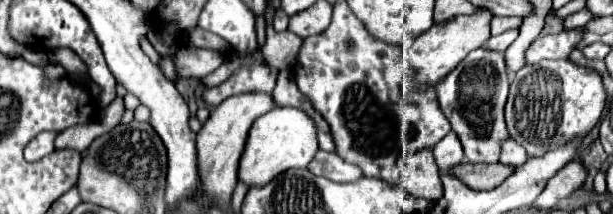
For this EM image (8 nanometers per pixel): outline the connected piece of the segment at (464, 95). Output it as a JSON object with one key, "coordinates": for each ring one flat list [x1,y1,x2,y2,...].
{"coordinates":[[477,48,473,50,445,80,437,86,437,98,445,118,451,122,453,132,459,136,465,158,473,164,499,162,501,144,509,138,503,108,509,94,509,72,505,54]]}

